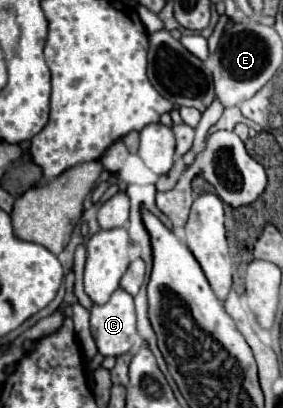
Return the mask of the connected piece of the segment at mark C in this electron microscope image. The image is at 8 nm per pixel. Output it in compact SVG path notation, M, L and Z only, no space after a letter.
M117 289L105 305L93 305L91 331L101 355L127 353L139 337L133 297L125 289Z

